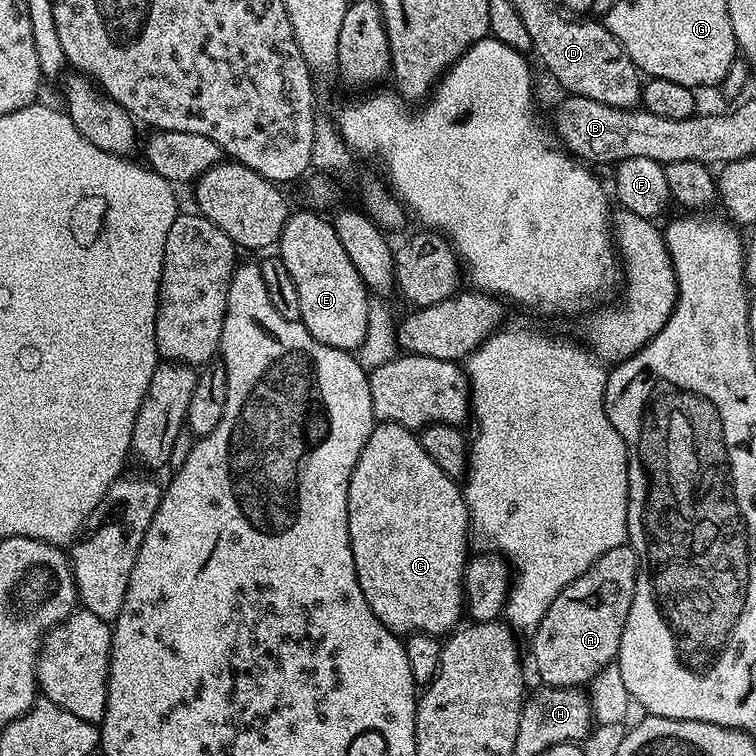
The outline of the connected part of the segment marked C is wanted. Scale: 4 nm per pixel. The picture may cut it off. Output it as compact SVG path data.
M387 422L373 427L358 462L352 467L348 529L358 586L362 586L370 610L374 610L382 626L401 638L407 638L413 632L440 638L461 623L460 615L463 617L466 612L464 566L470 559L468 507L461 485L447 476L426 450L422 450L419 435L413 429Z

